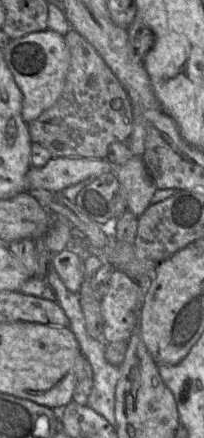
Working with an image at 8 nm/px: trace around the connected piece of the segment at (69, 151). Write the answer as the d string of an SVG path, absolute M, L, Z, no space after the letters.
M70 30L64 38L70 52L70 67L65 86L54 105L27 124L30 138L32 143L39 143L46 148L51 158L104 159L107 157L109 146L113 142L126 142L128 140L133 126L132 104L125 88L86 39L75 30Z

